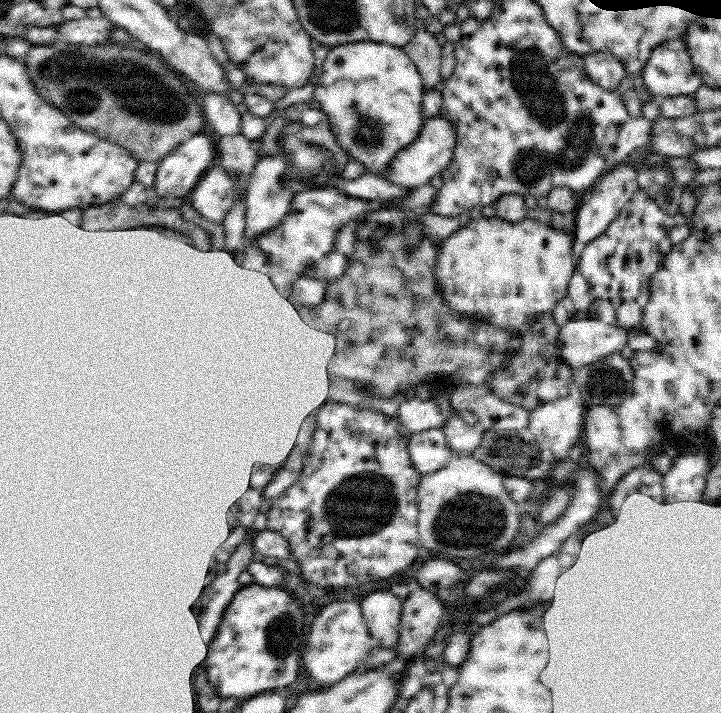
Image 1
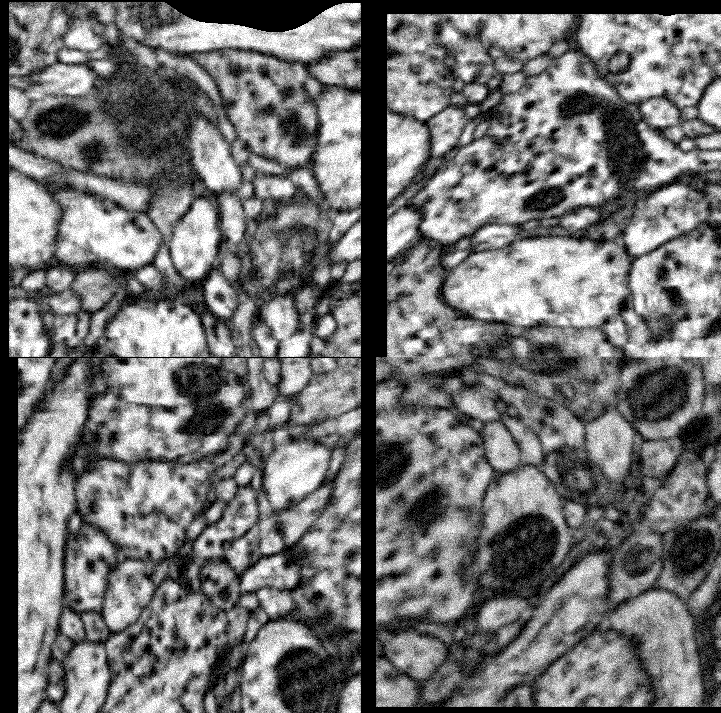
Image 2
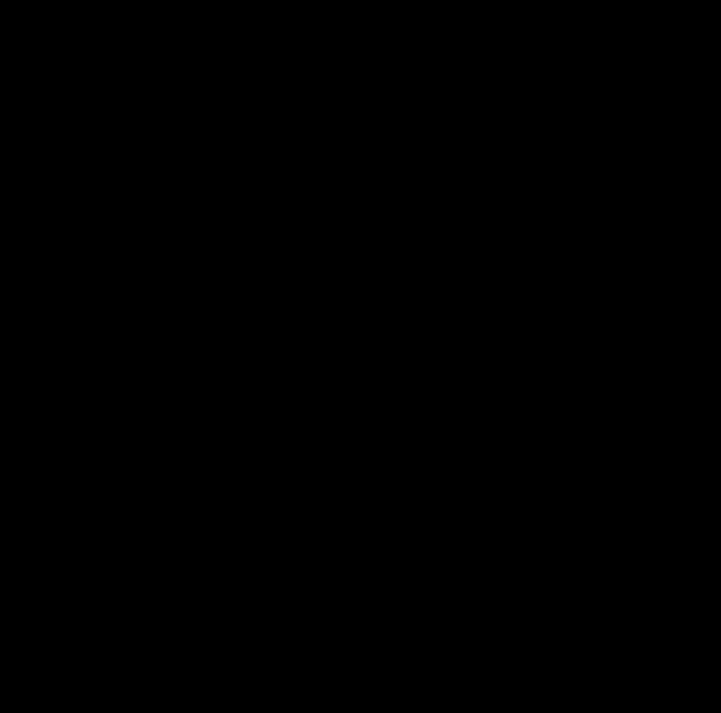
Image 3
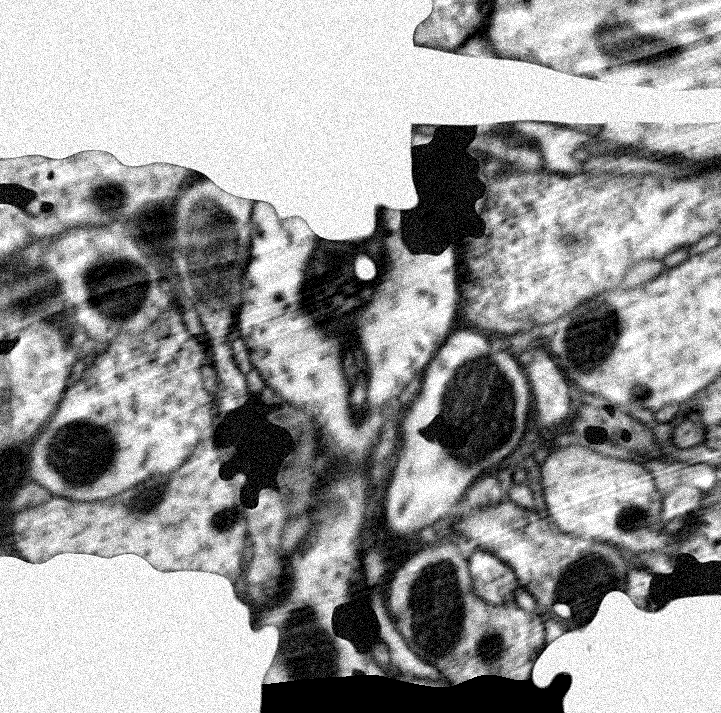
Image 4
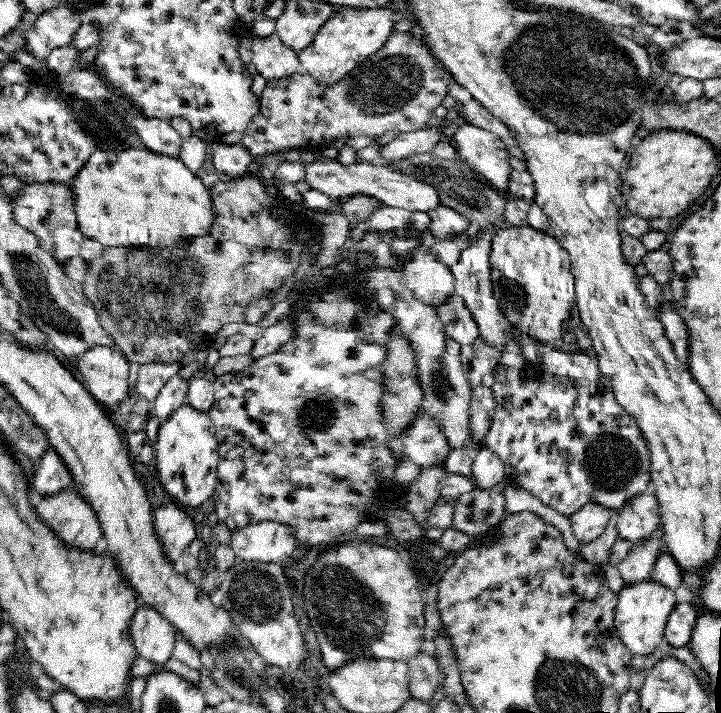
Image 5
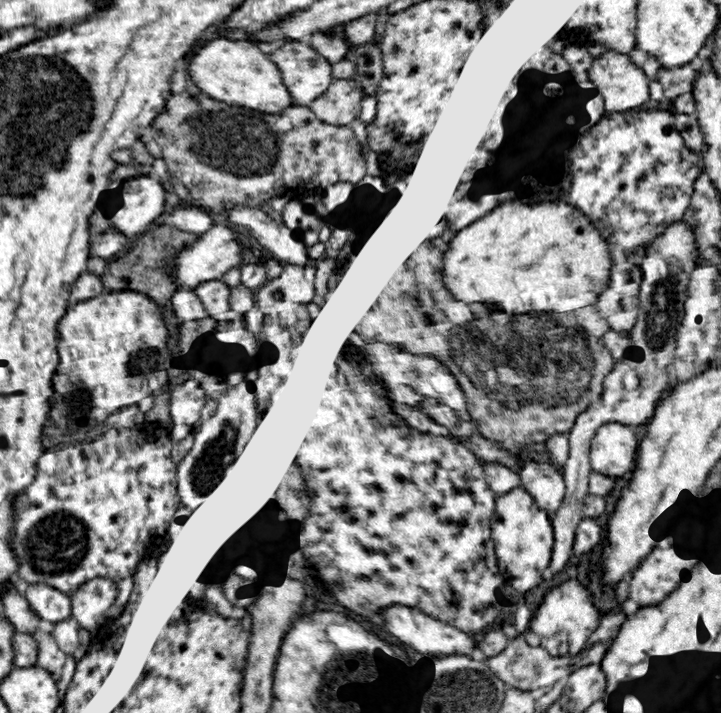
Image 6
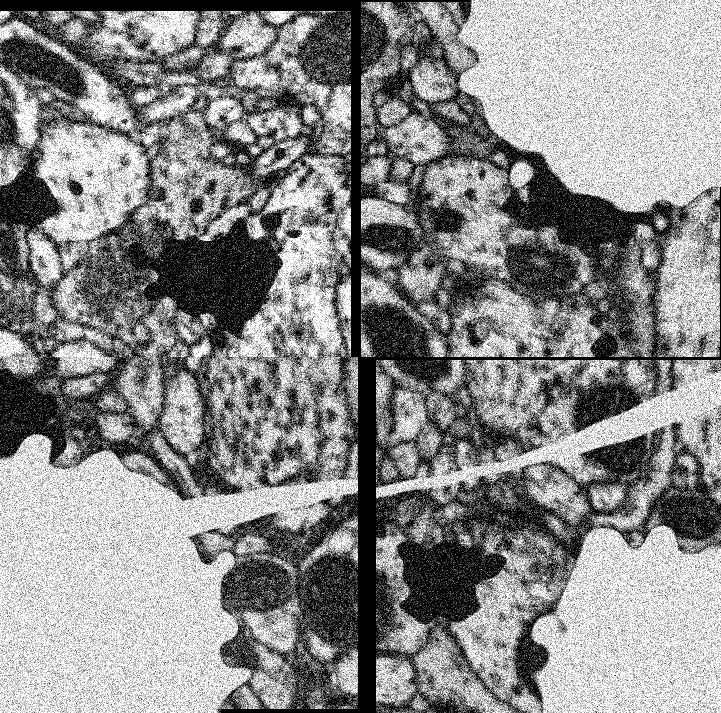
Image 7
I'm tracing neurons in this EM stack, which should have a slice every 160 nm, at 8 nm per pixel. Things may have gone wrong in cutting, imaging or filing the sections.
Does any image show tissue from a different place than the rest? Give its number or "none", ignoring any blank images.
4

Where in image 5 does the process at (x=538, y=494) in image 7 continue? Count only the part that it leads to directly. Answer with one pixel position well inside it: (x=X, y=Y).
(x=588, y=523)

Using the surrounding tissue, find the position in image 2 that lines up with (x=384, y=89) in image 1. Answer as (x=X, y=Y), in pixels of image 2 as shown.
(x=394, y=161)

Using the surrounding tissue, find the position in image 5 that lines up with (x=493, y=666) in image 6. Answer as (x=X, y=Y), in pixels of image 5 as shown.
(x=227, y=564)

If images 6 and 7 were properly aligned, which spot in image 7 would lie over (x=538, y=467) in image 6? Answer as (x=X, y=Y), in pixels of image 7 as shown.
(x=155, y=357)

